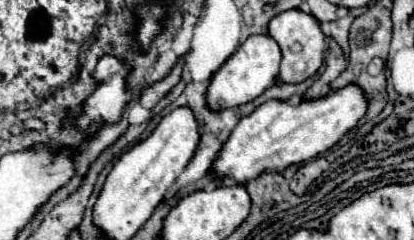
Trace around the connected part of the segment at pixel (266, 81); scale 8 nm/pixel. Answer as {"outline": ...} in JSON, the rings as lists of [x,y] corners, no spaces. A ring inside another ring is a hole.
{"outline":[[[250,35],[238,51],[214,73],[208,87],[208,105],[210,109],[230,109],[254,101],[262,95],[278,77],[282,53],[278,43],[270,35]]]}

